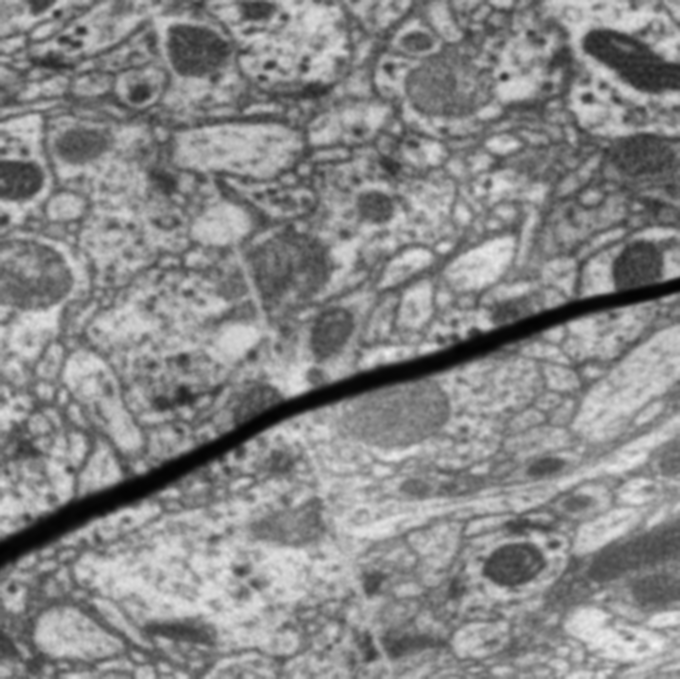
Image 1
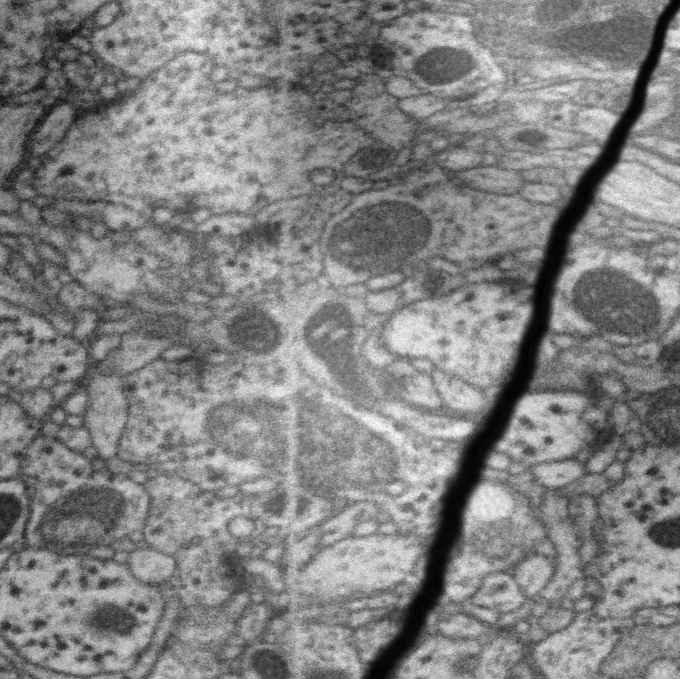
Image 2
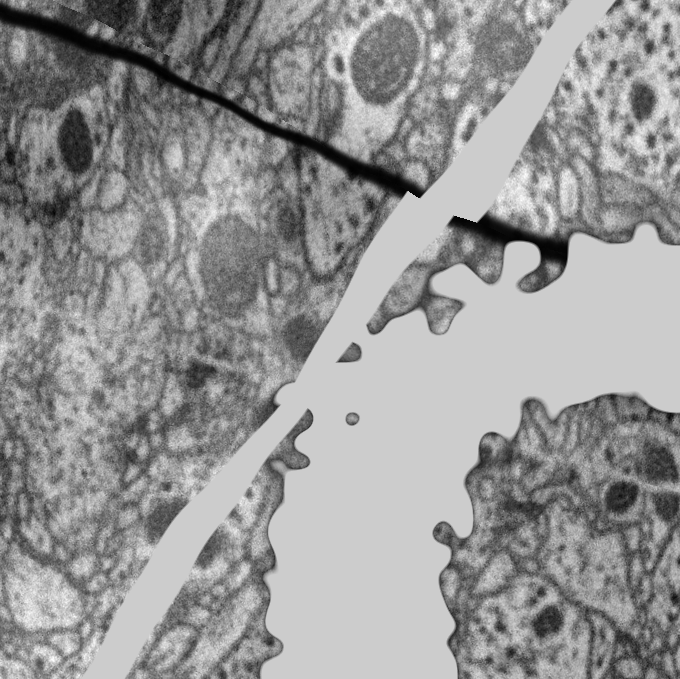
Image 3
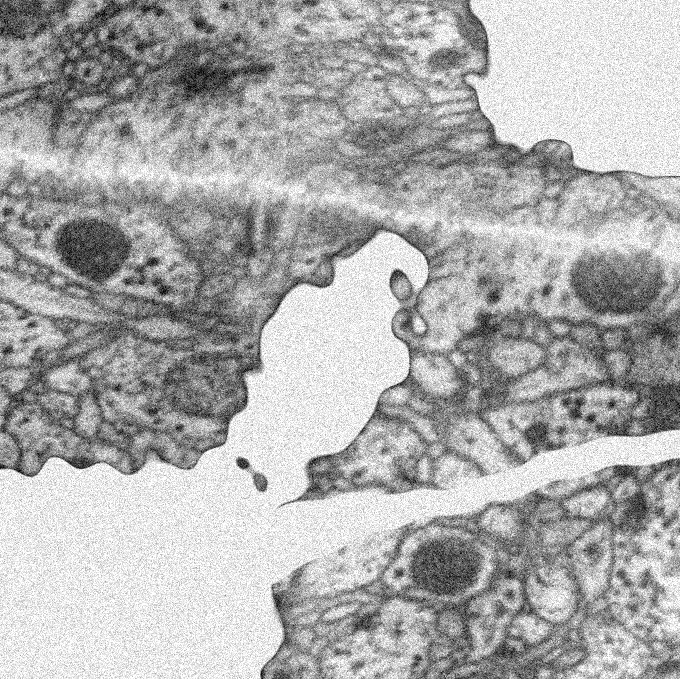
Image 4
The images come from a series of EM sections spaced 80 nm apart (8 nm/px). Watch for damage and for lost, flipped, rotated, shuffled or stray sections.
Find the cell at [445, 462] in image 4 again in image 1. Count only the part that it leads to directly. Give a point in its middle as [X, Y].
[422, 151]

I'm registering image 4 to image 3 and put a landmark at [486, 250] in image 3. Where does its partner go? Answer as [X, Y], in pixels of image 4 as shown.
[431, 422]

